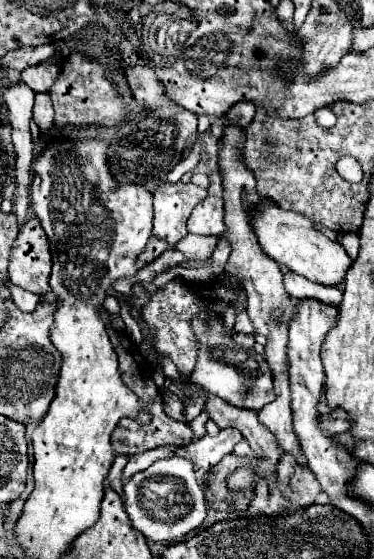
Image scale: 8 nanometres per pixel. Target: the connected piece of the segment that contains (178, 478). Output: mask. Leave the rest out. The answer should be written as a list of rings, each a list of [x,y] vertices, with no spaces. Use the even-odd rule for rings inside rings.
[[[168,457],[150,465],[146,471],[136,473],[124,485],[124,509],[132,527],[154,543],[178,543],[206,517],[204,493],[196,481],[196,471],[190,459]]]

